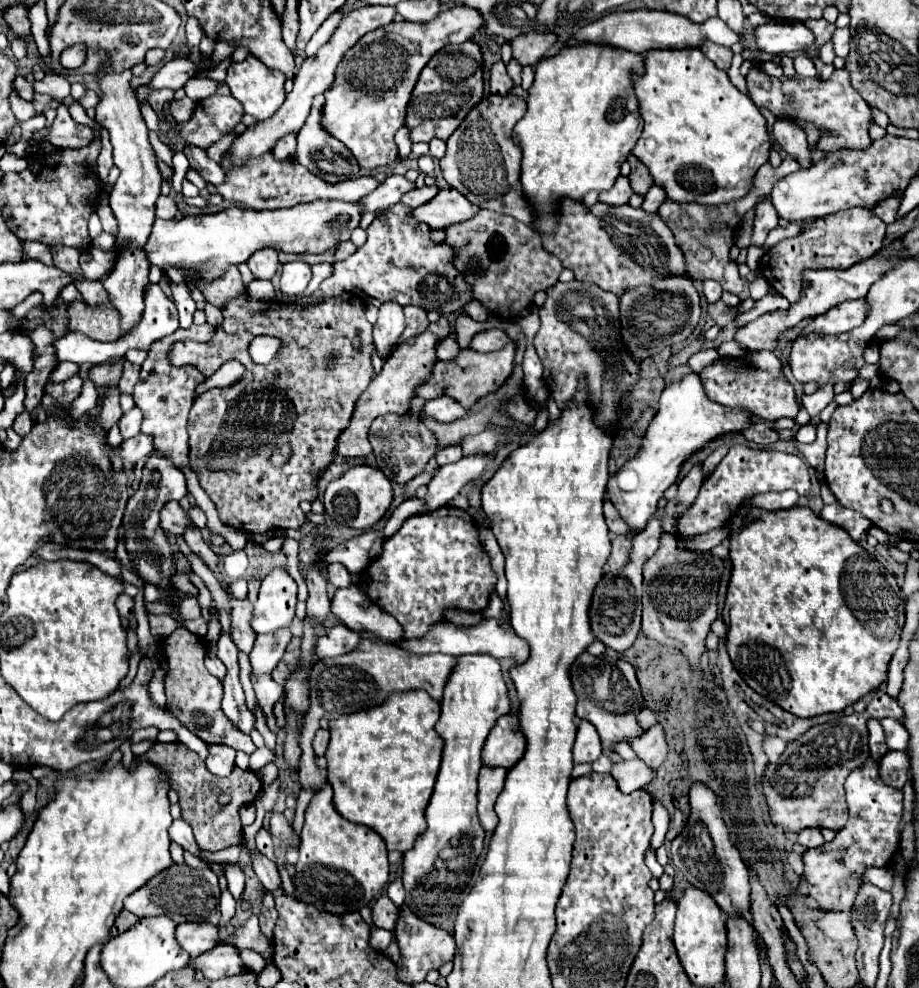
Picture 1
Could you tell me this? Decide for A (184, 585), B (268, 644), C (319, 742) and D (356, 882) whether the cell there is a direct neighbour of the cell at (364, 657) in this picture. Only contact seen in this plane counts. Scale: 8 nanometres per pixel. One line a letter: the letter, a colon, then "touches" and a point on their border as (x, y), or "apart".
A: apart
B: apart
C: touches (311, 742)
D: touches (320, 787)

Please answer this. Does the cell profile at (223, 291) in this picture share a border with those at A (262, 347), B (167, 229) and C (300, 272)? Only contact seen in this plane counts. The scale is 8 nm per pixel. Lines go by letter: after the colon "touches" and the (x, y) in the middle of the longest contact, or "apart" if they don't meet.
A: apart
B: touches (216, 278)
C: apart

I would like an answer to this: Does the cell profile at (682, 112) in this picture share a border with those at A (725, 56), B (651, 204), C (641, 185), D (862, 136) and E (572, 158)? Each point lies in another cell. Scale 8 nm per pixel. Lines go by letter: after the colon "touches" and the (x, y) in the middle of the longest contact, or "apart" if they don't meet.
A: touches (711, 60)
B: touches (661, 189)
C: touches (645, 167)
D: touches (753, 101)
E: touches (637, 100)

